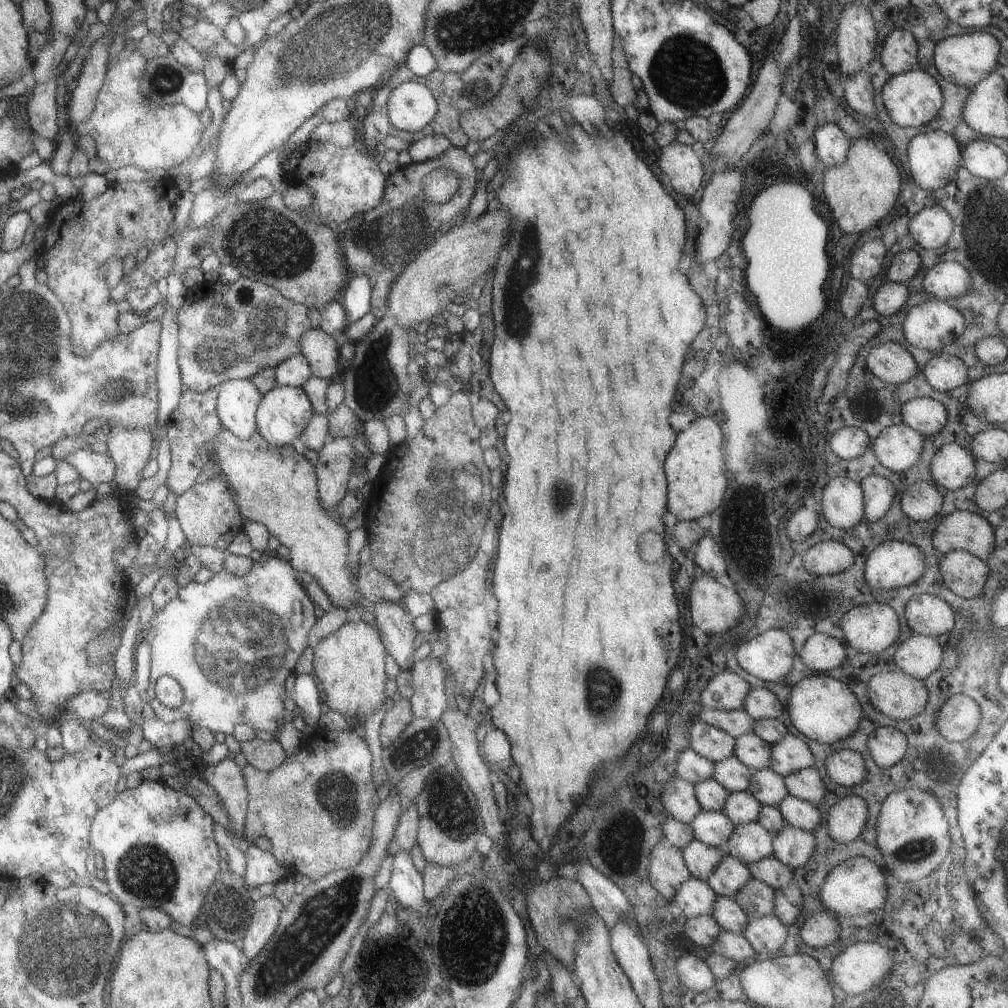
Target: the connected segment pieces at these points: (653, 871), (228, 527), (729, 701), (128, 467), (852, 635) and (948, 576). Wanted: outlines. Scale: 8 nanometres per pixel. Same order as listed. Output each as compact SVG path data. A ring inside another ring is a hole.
M661 840L651 848L647 876L651 886L669 902L675 896L677 888L691 878L685 860L681 856L681 850L667 846L665 840Z
M215 472L207 478L203 478L199 484L191 486L175 498L175 518L181 524L181 530L185 534L187 546L213 546L219 550L225 550L227 544L243 532L245 518L239 514L239 508L235 504L235 498L231 494L231 488L227 486L225 478L217 476Z
M721 672L709 678L707 686L699 694L699 700L701 706L707 710L731 712L743 708L749 690L751 690L749 684L741 676L733 672Z
M119 426L109 428L107 434L107 456L115 462L115 478L113 482L119 486L123 494L135 494L141 478L141 470L151 458L151 436L147 430L123 430Z
M865 604L857 606L839 620L845 642L865 654L865 652L881 652L887 650L899 634L899 618L895 610L887 604Z
M947 552L937 564L943 584L959 598L973 600L983 596L985 582L989 580L989 564L969 552Z

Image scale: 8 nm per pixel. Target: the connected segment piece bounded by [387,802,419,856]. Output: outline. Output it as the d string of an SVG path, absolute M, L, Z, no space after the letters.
M413 802L407 810L401 810L401 816L395 826L393 840L387 846L387 852L391 856L397 852L409 854L411 848L417 844L417 830L419 830L419 814L417 814L417 806Z

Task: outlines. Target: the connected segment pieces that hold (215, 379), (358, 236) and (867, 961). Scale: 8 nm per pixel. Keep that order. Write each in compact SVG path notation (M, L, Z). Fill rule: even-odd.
M245 276L225 286L203 280L185 292L175 316L179 326L177 364L183 390L209 392L225 380L251 380L265 368L275 368L299 354L299 340L311 328L307 306L291 302L275 288Z
M449 148L443 154L439 154L433 160L421 162L421 164L409 164L405 168L399 168L397 172L389 174L385 178L385 188L383 188L383 202L365 212L361 224L353 226L345 234L337 234L337 242L343 252L343 264L347 278L351 276L367 276L371 282L371 312L375 316L375 322L385 316L387 310L387 294L399 272L429 244L433 244L443 232L453 228L455 224L461 222L465 216L465 210L471 204L471 196L477 186L479 170L473 168L471 156L461 150L461 148ZM441 168L447 168L455 172L459 180L459 190L455 192L453 198L445 204L429 204L427 198L423 196L421 190L421 178L429 176L431 172L437 172Z
M857 942L837 952L827 978L853 996L879 984L891 966L893 956L889 950L885 952L885 948L871 942Z

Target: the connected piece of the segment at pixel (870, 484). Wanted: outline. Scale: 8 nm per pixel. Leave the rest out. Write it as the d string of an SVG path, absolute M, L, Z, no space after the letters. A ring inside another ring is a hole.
M867 476L859 484L865 498L865 522L877 524L877 520L887 516L895 498L899 498L897 488L883 476Z

